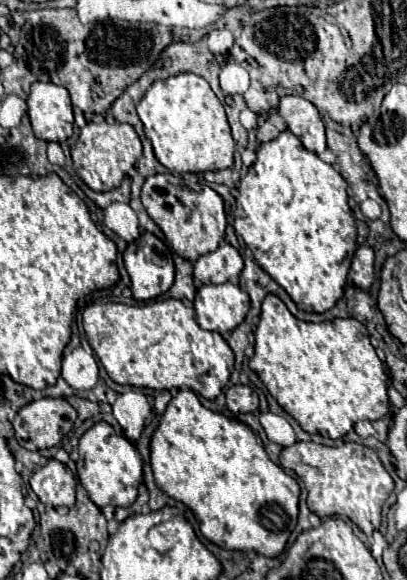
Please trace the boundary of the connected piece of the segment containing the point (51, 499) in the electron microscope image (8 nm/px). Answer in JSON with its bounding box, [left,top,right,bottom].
[29,459,75,507]

